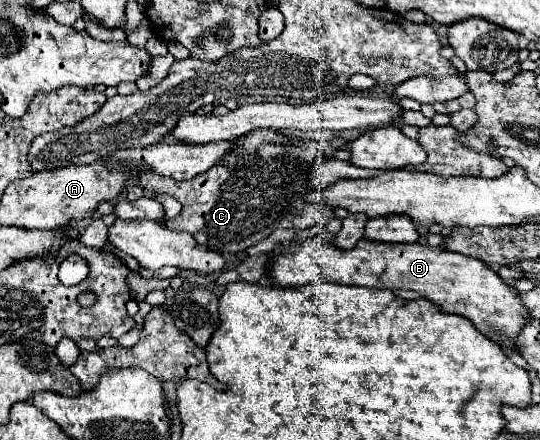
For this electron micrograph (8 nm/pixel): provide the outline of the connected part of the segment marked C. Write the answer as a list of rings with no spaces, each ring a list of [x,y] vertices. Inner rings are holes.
[[[257,129],[257,131],[249,131],[247,135],[235,137],[231,143],[235,143],[233,151],[227,151],[215,167],[193,177],[191,181],[179,183],[171,177],[159,177],[155,173],[139,175],[139,185],[143,189],[169,193],[183,205],[181,213],[165,223],[169,229],[187,231],[189,235],[193,235],[193,239],[197,243],[201,243],[203,247],[207,247],[211,251],[241,253],[247,247],[269,237],[275,229],[305,229],[311,225],[325,225],[329,219],[335,217],[333,207],[309,203],[307,197],[303,197],[303,195],[315,191],[309,187],[309,179],[311,179],[315,161],[319,157],[325,157],[325,159],[335,157],[335,153],[339,149],[347,149],[349,141],[345,141],[341,137],[331,139],[331,141],[317,141],[317,139],[309,139],[309,137],[283,135],[281,131],[275,131],[275,129]]]

